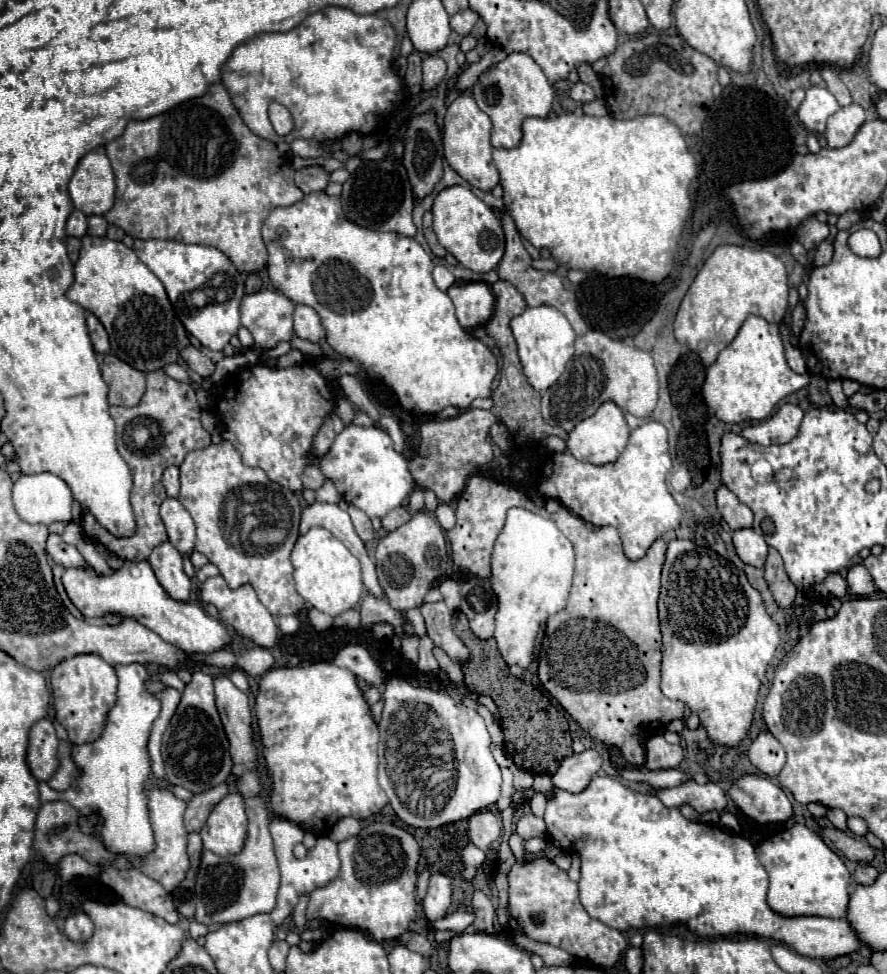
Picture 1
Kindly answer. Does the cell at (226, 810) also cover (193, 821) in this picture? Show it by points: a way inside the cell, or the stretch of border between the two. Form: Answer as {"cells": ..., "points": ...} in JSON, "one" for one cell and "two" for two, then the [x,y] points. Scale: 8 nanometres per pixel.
{"cells":"two","points":[[199,833],[215,805],[218,805],[219,801],[222,801],[223,797],[226,797],[227,793],[230,792]]}

